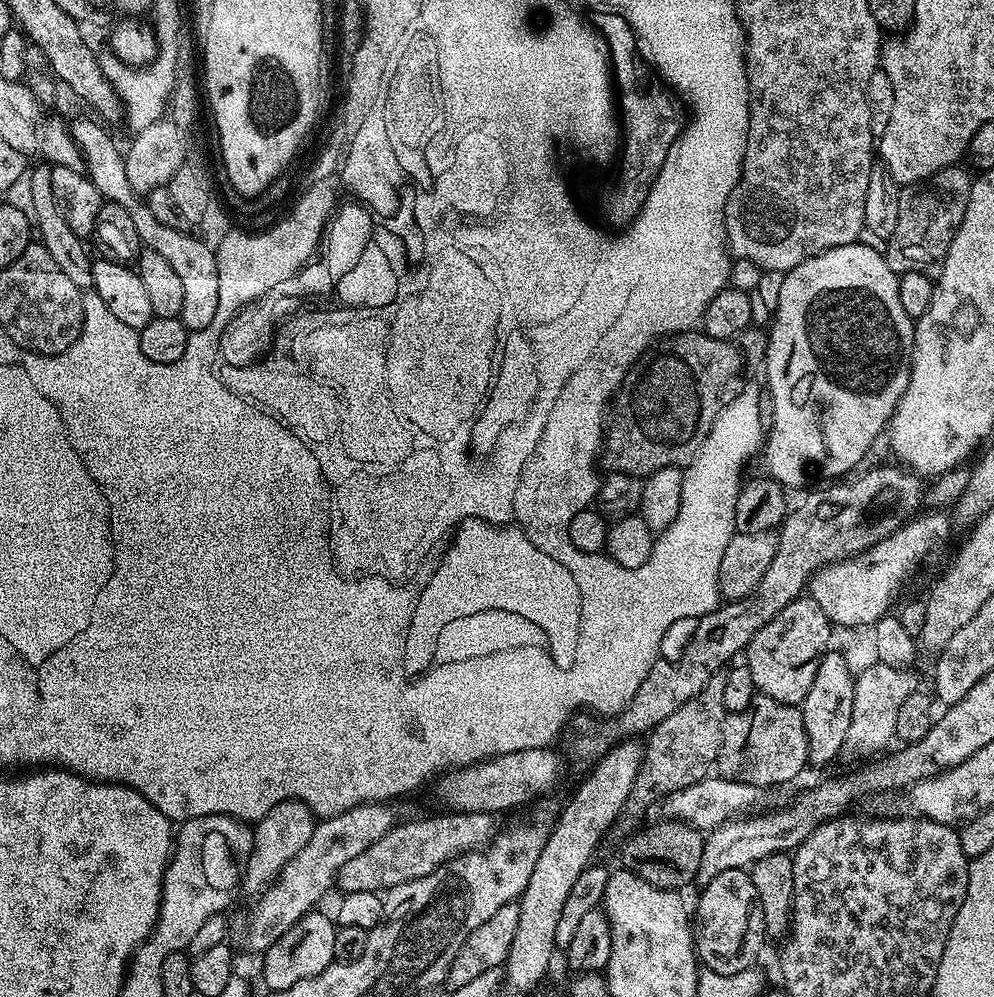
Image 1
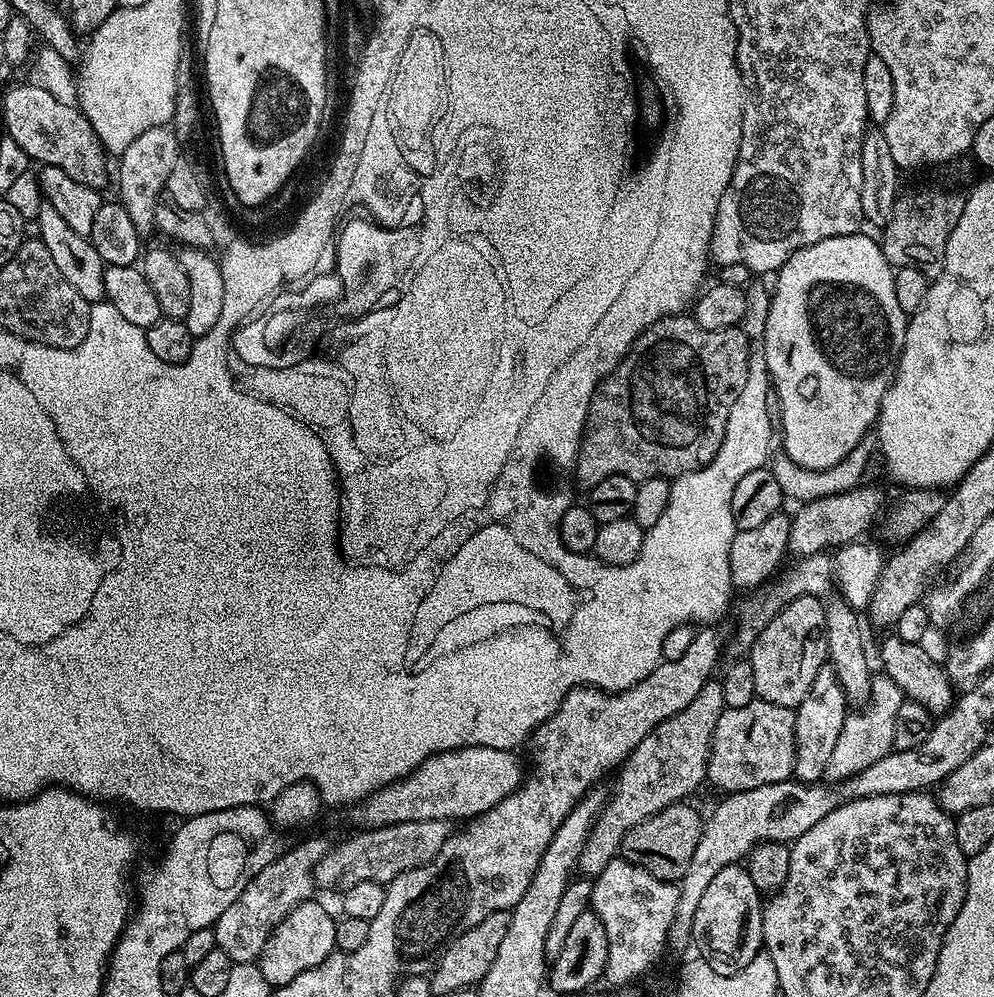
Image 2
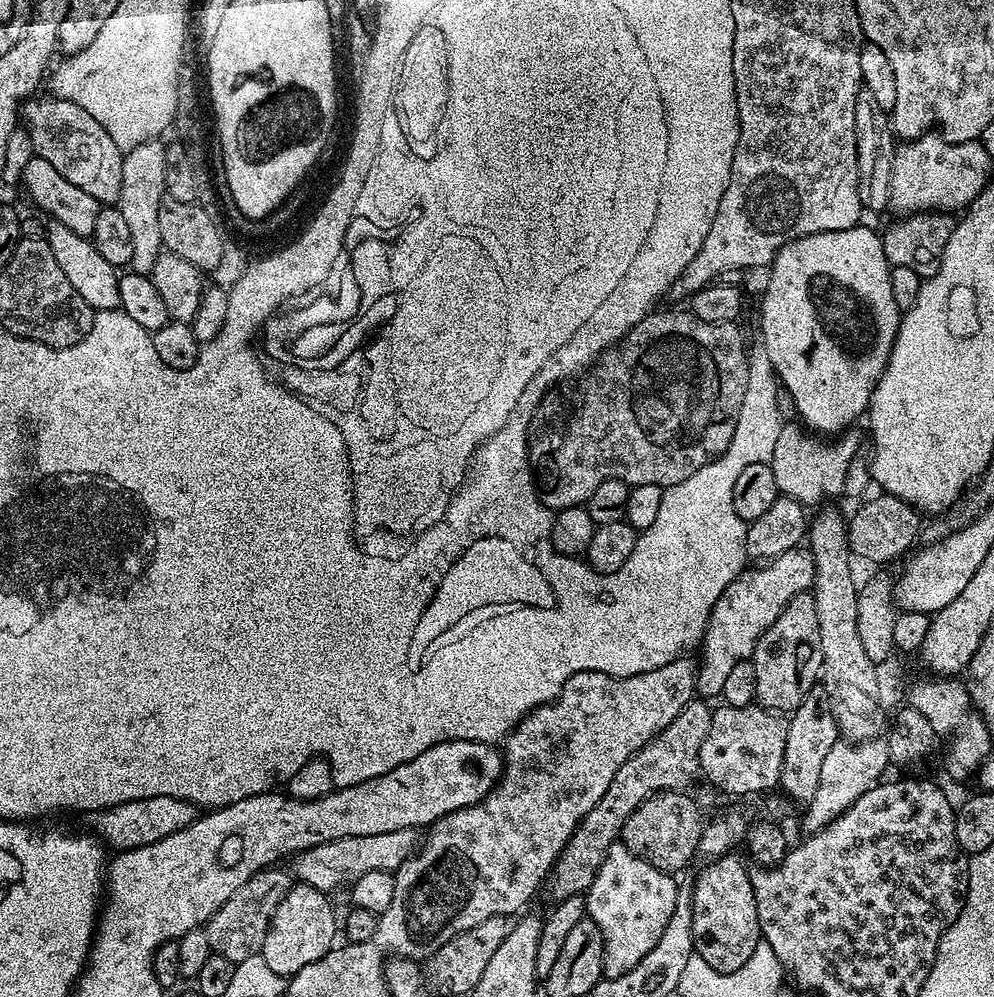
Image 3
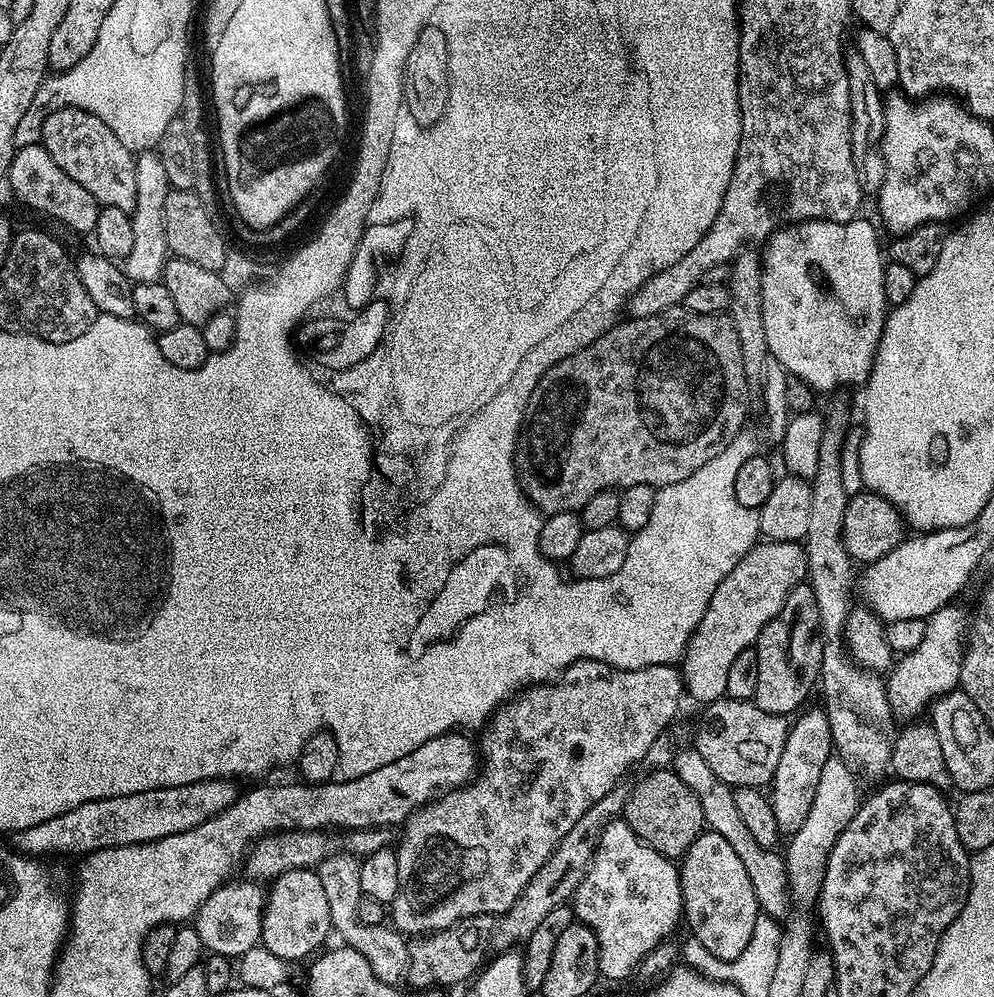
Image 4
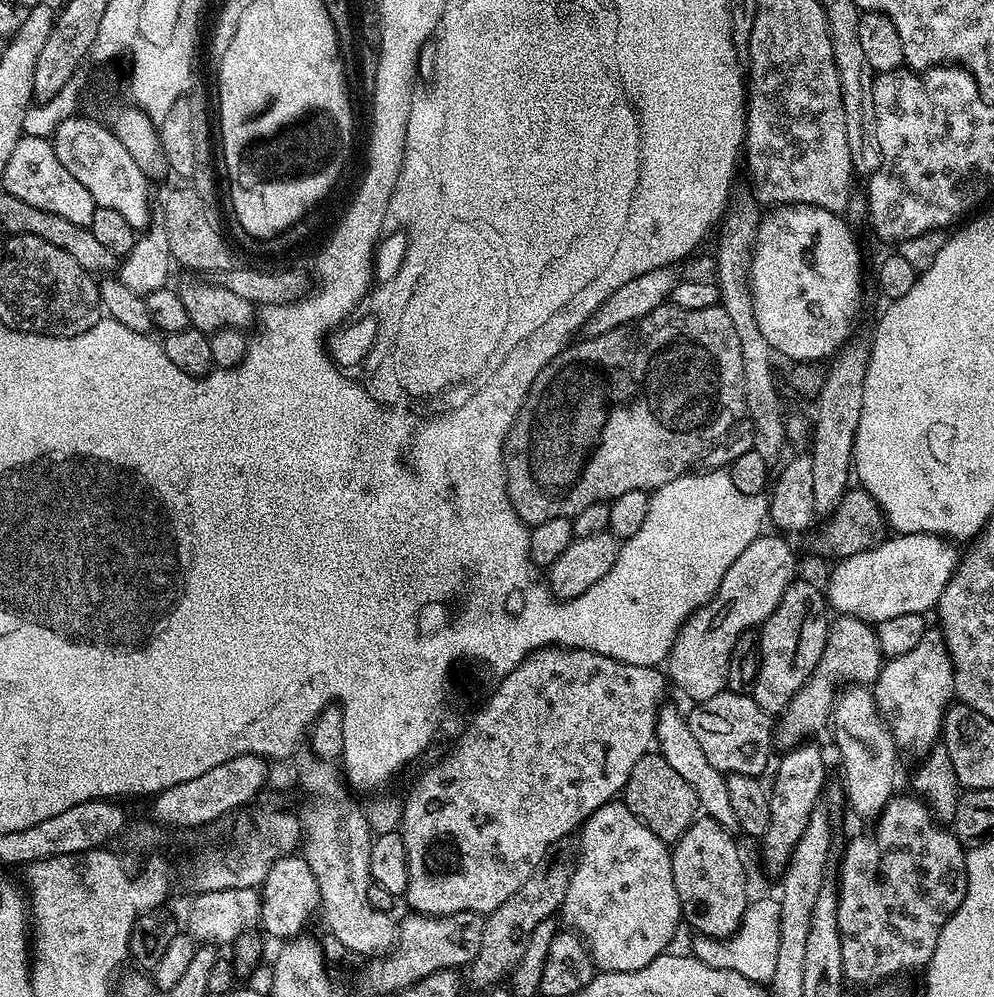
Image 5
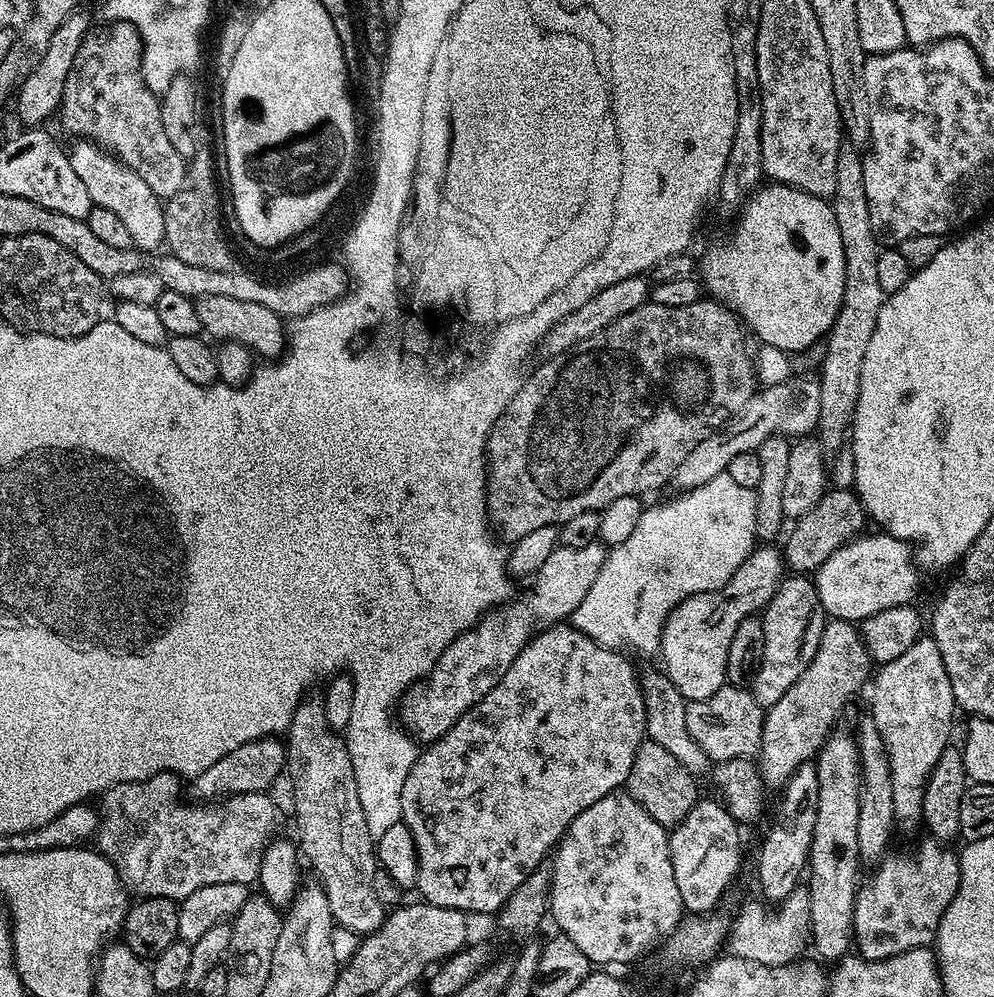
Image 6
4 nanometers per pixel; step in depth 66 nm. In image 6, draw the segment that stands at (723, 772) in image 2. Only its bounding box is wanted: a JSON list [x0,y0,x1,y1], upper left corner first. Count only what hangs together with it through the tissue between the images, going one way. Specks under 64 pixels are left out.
[686,686,765,761]

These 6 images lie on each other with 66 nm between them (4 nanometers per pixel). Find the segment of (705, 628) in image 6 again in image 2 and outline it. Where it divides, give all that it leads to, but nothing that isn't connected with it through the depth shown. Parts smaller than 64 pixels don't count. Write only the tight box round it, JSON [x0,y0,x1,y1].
[736,542,885,649]

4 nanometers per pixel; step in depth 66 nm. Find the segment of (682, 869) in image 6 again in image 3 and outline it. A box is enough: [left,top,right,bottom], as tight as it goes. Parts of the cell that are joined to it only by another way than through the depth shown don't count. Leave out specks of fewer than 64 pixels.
[692,854,758,972]

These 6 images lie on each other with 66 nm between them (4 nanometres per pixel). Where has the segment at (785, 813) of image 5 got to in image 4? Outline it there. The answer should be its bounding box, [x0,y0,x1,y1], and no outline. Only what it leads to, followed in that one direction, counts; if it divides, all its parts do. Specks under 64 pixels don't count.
[770,706,834,834]

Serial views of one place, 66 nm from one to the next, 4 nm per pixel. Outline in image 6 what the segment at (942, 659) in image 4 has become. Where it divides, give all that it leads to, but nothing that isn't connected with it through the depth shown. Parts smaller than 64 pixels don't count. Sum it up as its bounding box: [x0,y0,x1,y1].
[870,635,958,825]

